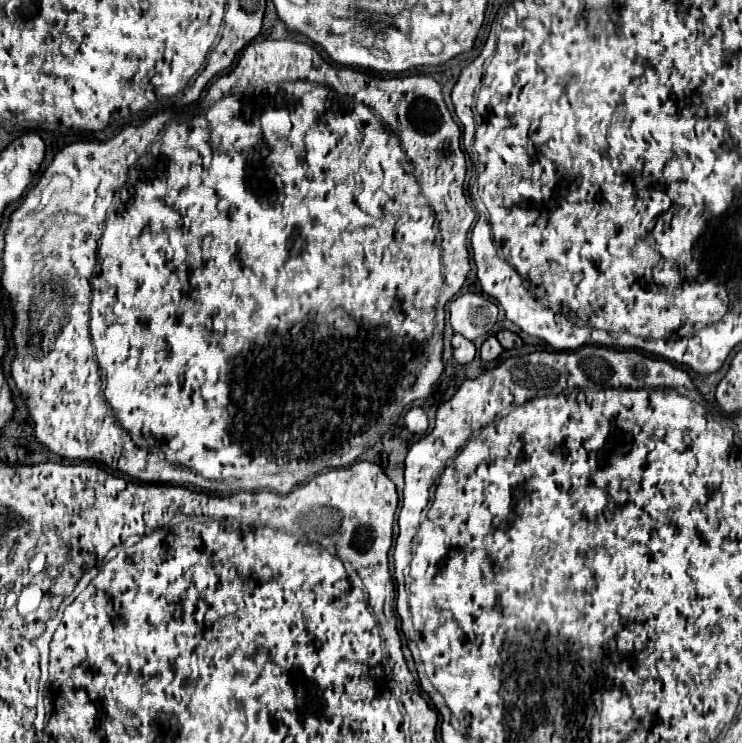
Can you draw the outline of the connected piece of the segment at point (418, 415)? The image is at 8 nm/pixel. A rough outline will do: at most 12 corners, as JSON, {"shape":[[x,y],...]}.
{"shape":[[421,408],[405,414],[405,428],[413,434],[425,434],[427,416]]}

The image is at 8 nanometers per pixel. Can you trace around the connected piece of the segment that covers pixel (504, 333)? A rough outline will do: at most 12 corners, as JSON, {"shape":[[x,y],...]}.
{"shape":[[499,330],[495,336],[503,348],[515,348],[521,338],[509,330]]}

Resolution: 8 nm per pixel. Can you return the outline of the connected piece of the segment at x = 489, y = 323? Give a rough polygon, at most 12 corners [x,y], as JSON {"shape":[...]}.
{"shape":[[477,294],[455,296],[449,322],[469,340],[487,336],[497,304]]}

